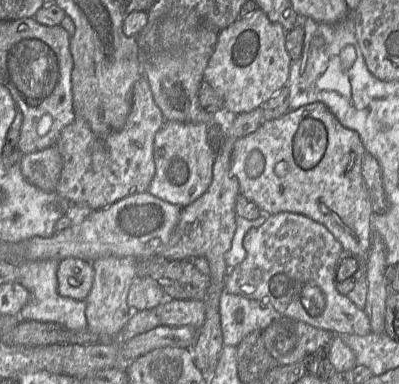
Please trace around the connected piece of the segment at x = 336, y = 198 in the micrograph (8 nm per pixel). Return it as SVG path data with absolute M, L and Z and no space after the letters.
M315 102L296 110L291 110L280 118L264 121L255 132L237 139L231 153L231 171L238 180L240 193L249 201L255 203L264 215L274 215L281 212L304 215L325 226L341 243L344 250L351 251L359 256L367 256L371 246L374 212L361 172L362 160L365 153L366 150L359 134L342 126L325 104Z

